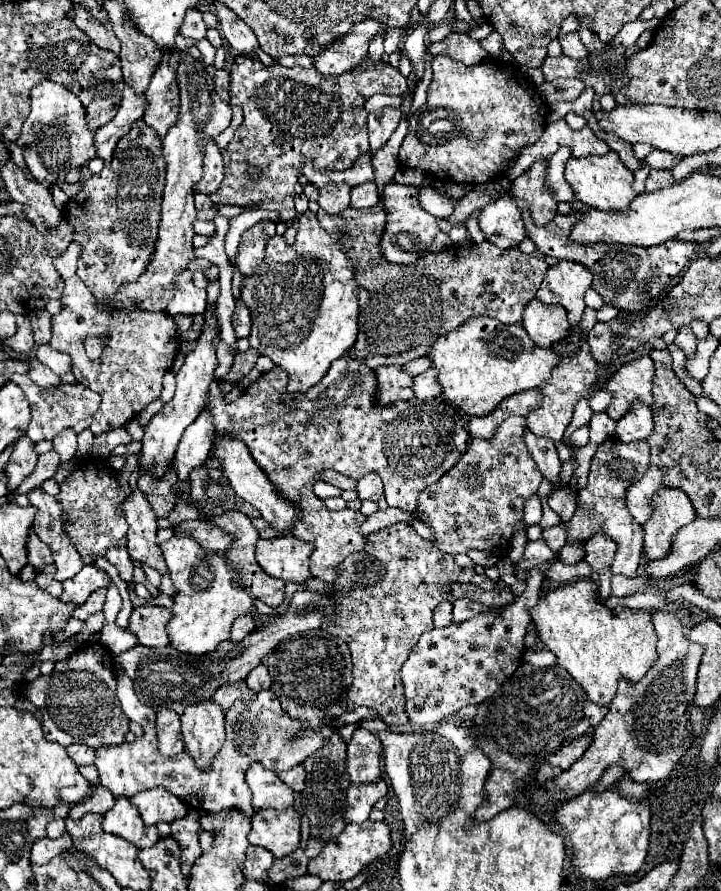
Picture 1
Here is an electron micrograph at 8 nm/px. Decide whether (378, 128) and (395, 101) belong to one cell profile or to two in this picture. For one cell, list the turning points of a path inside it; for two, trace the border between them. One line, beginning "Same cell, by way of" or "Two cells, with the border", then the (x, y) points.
Two cells, with the border (367, 115), (369, 113), (376, 113), (380, 115), (382, 111), (387, 107), (400, 108)

